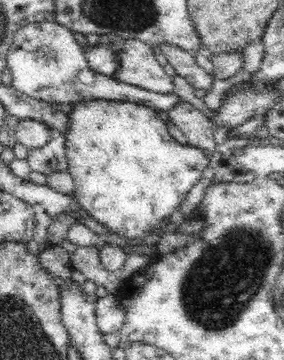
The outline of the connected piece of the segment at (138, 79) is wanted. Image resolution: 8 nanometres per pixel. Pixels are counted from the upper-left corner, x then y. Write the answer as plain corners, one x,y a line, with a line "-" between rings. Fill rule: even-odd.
128,39
124,48
117,53
119,70
113,74
115,81
151,92
173,92
173,78
165,74
164,67
156,60
149,45
137,39

